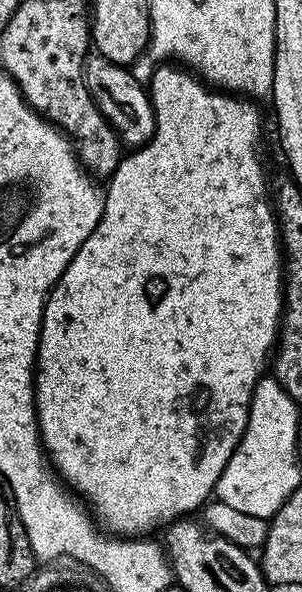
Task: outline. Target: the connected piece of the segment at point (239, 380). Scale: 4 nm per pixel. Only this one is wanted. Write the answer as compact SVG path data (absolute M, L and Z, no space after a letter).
M161 64L161 67L154 72L153 79L147 82L147 89L149 98L153 101L153 111L155 112L153 139L146 146L138 146L132 152L126 153L121 161L117 163L115 172L110 174L107 179L109 187L106 185L103 190L105 207L103 208L103 216L99 220L99 224L95 224L95 232L91 232L91 236L87 236L87 240L83 240L83 244L79 248L79 252L75 252L71 264L67 264L63 276L59 276L59 280L53 285L53 290L49 294L49 299L45 302L45 311L41 317L41 335L38 340L37 364L33 380L34 404L37 412L40 443L48 461L51 463L52 469L60 475L64 485L74 495L84 499L87 506L87 501L89 501L90 507L88 506L88 509L91 511L92 517L102 527L104 527L103 525L110 526L113 529L110 531L117 536L152 535L152 530L160 522L169 524L176 519L184 519L189 514L188 510L193 510L196 506L197 510L210 501L211 495L217 489L217 481L220 478L220 474L223 472L226 464L228 464L228 461L231 460L232 454L244 435L245 425L248 423L249 406L252 404L253 390L270 365L271 355L274 353L277 335L281 328L281 311L283 309L283 251L281 248L281 235L279 233L275 206L271 201L271 186L269 190L268 184L265 183L265 166L261 163L260 152L257 151L261 146L261 114L253 107L256 105L244 97L234 96L229 92L218 92L216 89L210 88L198 75L177 64Z

